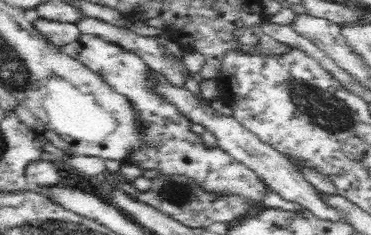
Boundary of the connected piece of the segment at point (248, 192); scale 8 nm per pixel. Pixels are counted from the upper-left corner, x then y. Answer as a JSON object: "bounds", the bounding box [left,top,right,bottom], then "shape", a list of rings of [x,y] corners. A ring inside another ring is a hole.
{"bounds":[62,33,269,211],"shape":[[[91,33],[81,34],[77,41],[63,46],[62,52],[99,75],[115,92],[125,96],[131,105],[142,147],[129,149],[125,162],[147,170],[150,175],[184,176],[192,180],[200,190],[211,194],[211,197],[239,197],[251,209],[260,211],[264,208],[263,200],[269,192],[267,183],[221,147],[207,148],[201,135],[191,131],[195,122],[181,113],[177,105],[167,97],[153,91],[155,79],[152,70],[137,54]]]}

